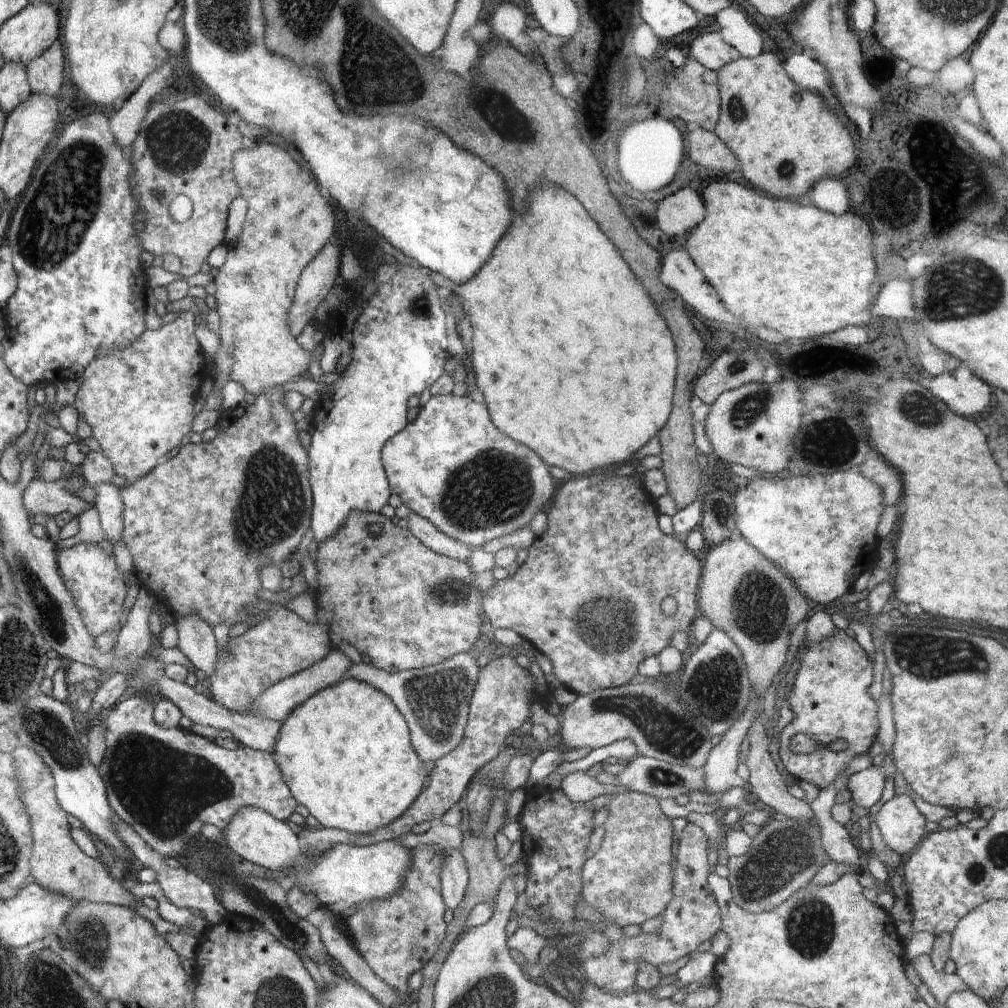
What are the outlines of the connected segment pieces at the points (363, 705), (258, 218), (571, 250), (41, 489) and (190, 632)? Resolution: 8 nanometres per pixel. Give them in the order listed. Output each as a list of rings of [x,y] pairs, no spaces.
[[[343,678],[336,684],[315,692],[309,699],[304,700],[304,702],[301,702],[301,705],[294,708],[281,722],[279,733],[276,735],[273,755],[276,766],[283,774],[284,782],[291,789],[292,796],[304,808],[308,808],[308,812],[316,818],[319,826],[345,830],[355,835],[363,835],[375,828],[390,824],[390,822],[395,821],[400,816],[404,816],[410,806],[418,800],[419,794],[427,789],[429,781],[428,766],[419,759],[418,752],[415,750],[411,739],[411,729],[407,725],[406,718],[404,718],[404,714],[399,710],[399,707],[380,689],[355,678]]]
[[[257,140],[250,142],[235,154],[232,170],[241,196],[248,201],[248,210],[237,241],[228,245],[225,262],[213,278],[216,284],[213,296],[220,315],[219,339],[233,356],[230,378],[242,384],[246,393],[258,396],[272,386],[296,381],[310,364],[314,351],[306,354],[292,338],[292,330],[288,332],[288,314],[304,268],[334,234],[334,216],[328,202],[320,196],[310,169],[280,146]]]
[[[544,179],[531,190],[525,213],[514,216],[508,232],[499,238],[490,258],[464,283],[464,286],[456,286],[456,292],[462,294],[470,304],[470,322],[474,328],[473,382],[484,394],[485,405],[494,426],[516,442],[528,446],[547,465],[563,468],[569,473],[569,477],[581,477],[596,468],[628,463],[632,454],[654,435],[658,435],[665,425],[673,405],[673,386],[677,373],[677,352],[670,330],[658,316],[647,290],[644,290],[642,283],[622,258],[615,244],[578,199],[561,186]]]
[[[36,478],[31,480],[31,484],[25,491],[24,504],[28,513],[47,514],[49,517],[63,512],[78,517],[93,508],[93,504],[74,496],[59,482],[43,482]]]
[[[198,613],[175,616],[174,619],[178,632],[177,647],[195,668],[206,674],[209,682],[219,659],[219,650],[211,626]]]

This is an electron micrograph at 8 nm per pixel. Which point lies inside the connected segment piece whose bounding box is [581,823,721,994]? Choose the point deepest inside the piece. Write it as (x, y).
(692, 916)

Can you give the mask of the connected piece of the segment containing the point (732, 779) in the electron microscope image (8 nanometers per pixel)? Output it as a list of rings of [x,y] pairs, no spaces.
[[[750,694],[745,713],[722,735],[719,744],[710,749],[703,766],[705,793],[720,796],[747,781],[736,773],[739,764],[738,749],[747,736],[747,730],[757,709],[755,695]]]

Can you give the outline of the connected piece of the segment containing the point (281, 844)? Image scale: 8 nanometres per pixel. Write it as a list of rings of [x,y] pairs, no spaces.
[[[248,805],[237,810],[230,825],[223,830],[223,841],[241,859],[246,859],[264,868],[277,871],[291,869],[300,858],[299,841],[296,828],[287,821],[277,819],[260,807]]]

